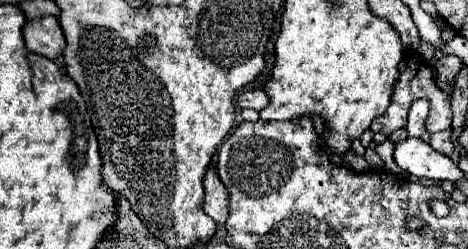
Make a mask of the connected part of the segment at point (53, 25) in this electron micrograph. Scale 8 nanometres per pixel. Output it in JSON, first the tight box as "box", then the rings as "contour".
{"box":[24,16,66,60],"contour":[[[44,16],[38,20],[30,20],[24,26],[24,40],[30,52],[48,56],[50,60],[60,60],[62,50],[66,46],[64,32],[56,16]]]}

